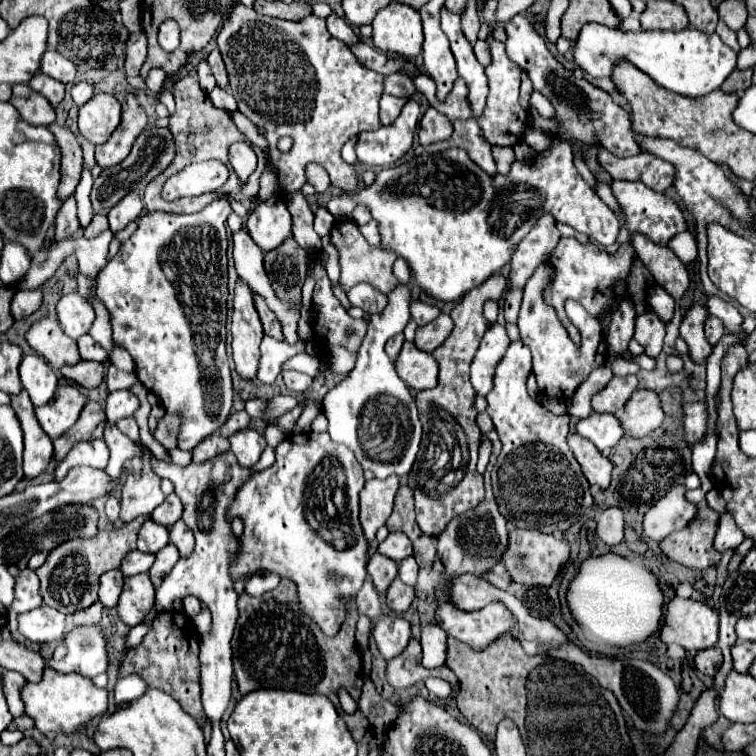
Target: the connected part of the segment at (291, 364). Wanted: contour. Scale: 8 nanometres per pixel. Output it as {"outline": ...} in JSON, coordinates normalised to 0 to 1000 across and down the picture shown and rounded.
{"outline":[[[398,467],[393,468],[392,471],[386,472],[381,479],[376,480],[373,484],[373,492],[377,491],[377,487],[389,488],[417,499],[422,483],[423,475],[410,471],[406,467]]]}

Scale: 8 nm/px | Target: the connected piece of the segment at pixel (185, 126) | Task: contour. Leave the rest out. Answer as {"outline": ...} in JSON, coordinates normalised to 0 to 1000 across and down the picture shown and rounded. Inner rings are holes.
{"outline":[[[254,93],[251,98],[246,98],[238,106],[230,106],[230,132],[233,132],[233,148],[225,153],[225,164],[222,172],[230,180],[230,190],[233,190],[233,209],[230,214],[214,228],[209,230],[204,238],[198,238],[198,243],[193,246],[190,254],[190,270],[196,272],[196,278],[217,278],[220,270],[212,259],[217,241],[238,228],[241,222],[246,222],[251,214],[262,214],[262,212],[294,212],[302,214],[302,193],[307,188],[317,188],[325,185],[325,180],[312,169],[310,159],[307,159],[307,148],[299,143],[286,143],[280,138],[280,132],[275,130],[275,124],[265,116],[262,111],[262,98]]]}

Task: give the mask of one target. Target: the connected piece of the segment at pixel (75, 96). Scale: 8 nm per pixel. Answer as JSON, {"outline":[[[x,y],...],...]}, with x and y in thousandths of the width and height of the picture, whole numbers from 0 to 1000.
{"outline":[[[103,108],[103,111],[95,114],[93,124],[95,124],[95,132],[98,132],[103,140],[108,140],[108,138],[114,138],[114,135],[122,130],[124,114],[116,111],[116,108]]]}

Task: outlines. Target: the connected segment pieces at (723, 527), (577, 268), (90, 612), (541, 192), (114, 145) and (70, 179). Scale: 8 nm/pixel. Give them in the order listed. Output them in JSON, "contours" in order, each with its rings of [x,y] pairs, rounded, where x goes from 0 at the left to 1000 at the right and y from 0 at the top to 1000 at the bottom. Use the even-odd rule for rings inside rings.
{"contours":[[[[955,685],[947,712],[944,712],[944,725],[950,730],[960,730],[960,728],[974,728],[984,714],[984,706],[979,698],[974,698],[974,690],[968,685]]],[[[743,313],[735,328],[728,333],[725,349],[730,352],[733,365],[730,365],[728,376],[725,376],[725,381],[720,384],[720,397],[735,410],[741,426],[746,429],[746,434],[751,437],[751,442],[754,442],[754,447],[757,447],[757,452],[762,458],[767,459],[769,456],[769,443],[765,434],[759,429],[754,429],[754,423],[751,423],[751,418],[746,413],[746,399],[751,394],[765,397],[786,421],[796,421],[799,415],[810,413],[817,405],[812,378],[817,373],[823,373],[828,378],[831,365],[836,360],[839,341],[841,341],[841,331],[836,325],[835,316],[827,323],[820,323],[813,336],[807,336],[807,333],[786,325],[782,320],[769,323],[759,315]],[[741,381],[743,381],[743,389],[741,389]]],[[[127,796],[127,799],[122,799],[119,804],[95,812],[95,828],[119,828],[119,825],[127,825],[127,823],[132,820],[135,804],[138,804],[138,802],[135,802],[132,796]]],[[[741,183],[730,185],[728,196],[714,201],[704,217],[683,212],[669,233],[656,230],[656,235],[646,233],[632,217],[627,217],[611,196],[593,196],[579,204],[561,201],[558,206],[550,206],[542,214],[505,225],[497,233],[497,241],[476,251],[476,257],[474,254],[450,257],[439,262],[434,267],[434,278],[442,286],[460,288],[471,270],[484,270],[489,275],[492,288],[500,291],[503,296],[505,325],[537,341],[550,368],[550,376],[563,389],[587,399],[603,399],[614,386],[632,381],[653,360],[669,352],[688,317],[722,280],[730,283],[735,294],[757,299],[762,307],[775,310],[780,317],[786,317],[794,325],[815,323],[820,307],[820,291],[765,230],[757,214],[757,193]]],[[[180,124],[167,127],[167,138],[161,146],[167,146],[167,153],[161,153],[161,159],[159,159],[156,169],[148,175],[146,185],[127,193],[127,214],[135,222],[161,214],[172,204],[172,196],[175,196],[177,185],[183,183],[183,177],[196,167],[193,148],[185,143]]],[[[66,164],[63,169],[74,180],[74,188],[77,188],[79,198],[82,198],[82,238],[79,238],[79,249],[77,249],[77,262],[85,267],[98,257],[98,251],[101,251],[103,241],[106,241],[108,196],[101,188],[98,177],[87,167]]]]}

